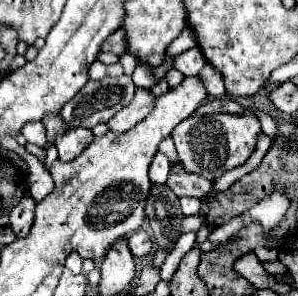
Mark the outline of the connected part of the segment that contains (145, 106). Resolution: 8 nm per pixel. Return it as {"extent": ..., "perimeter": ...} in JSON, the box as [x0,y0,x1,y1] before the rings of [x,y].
{"extent":[107,87,155,133],"perimeter":[[[137,87],[133,101],[129,105],[125,105],[115,117],[111,117],[107,125],[111,131],[123,133],[123,131],[135,127],[135,123],[139,123],[139,119],[145,119],[145,115],[151,113],[151,107],[155,107],[155,95],[151,93],[151,89]]]}

